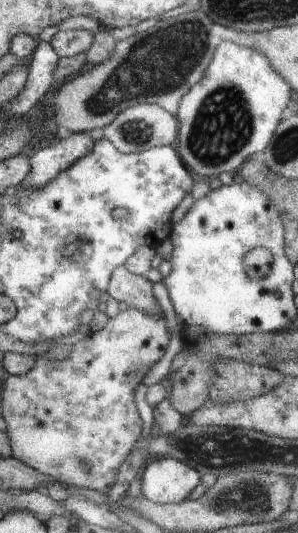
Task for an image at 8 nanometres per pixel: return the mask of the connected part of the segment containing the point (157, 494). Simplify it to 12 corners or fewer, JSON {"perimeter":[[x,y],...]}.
{"perimeter":[[171,457],[148,461],[143,497],[170,505],[186,501],[200,480]]}

